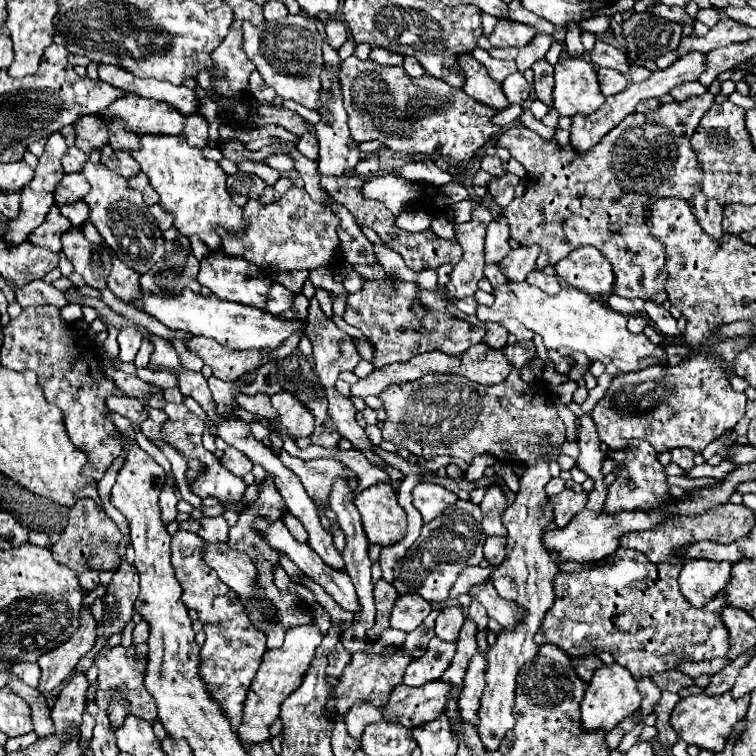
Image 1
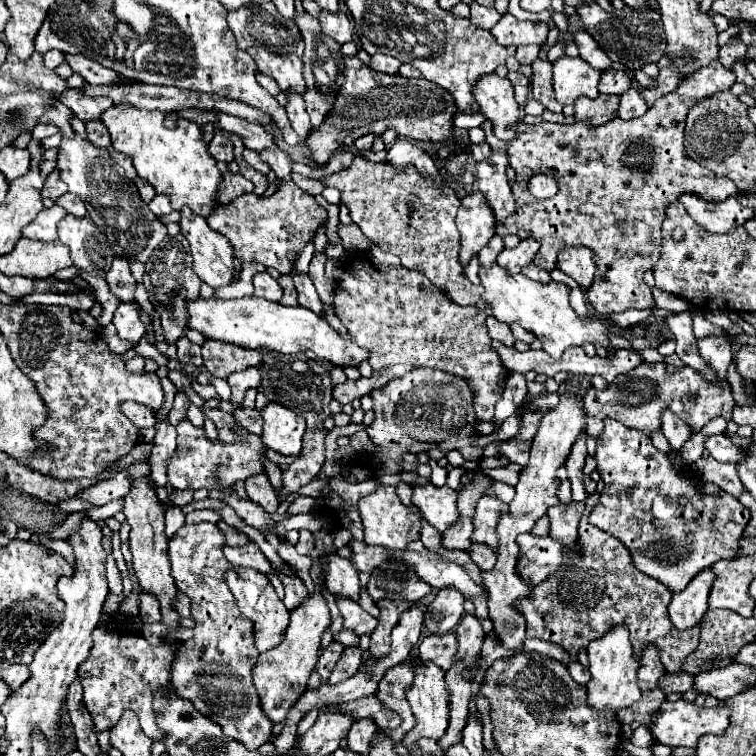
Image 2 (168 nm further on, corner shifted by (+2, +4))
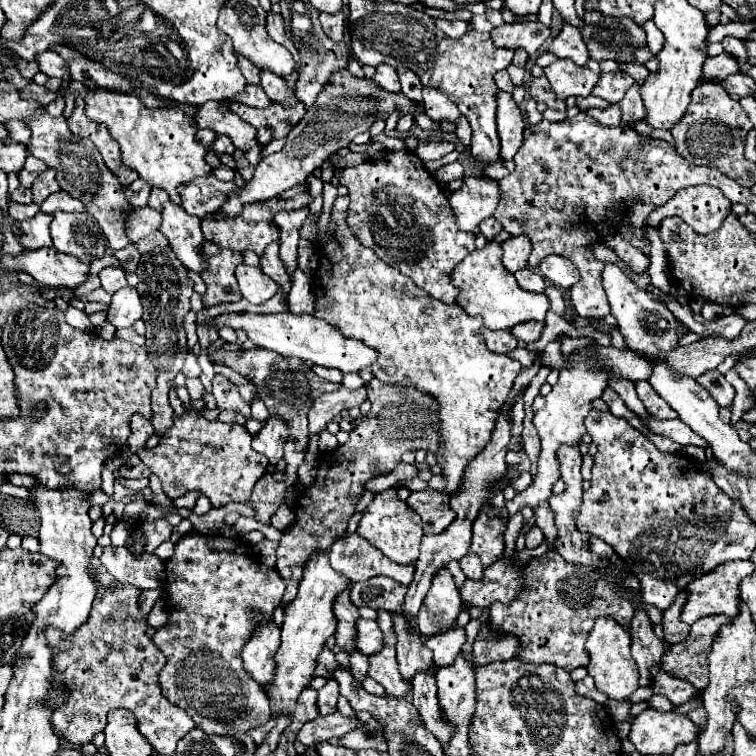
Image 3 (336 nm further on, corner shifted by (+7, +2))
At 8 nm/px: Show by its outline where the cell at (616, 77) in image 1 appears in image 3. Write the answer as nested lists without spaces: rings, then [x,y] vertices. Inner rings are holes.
[[[623,71],[619,73],[603,73],[599,83],[593,89],[593,95],[607,99],[609,103],[619,103],[627,89],[635,83],[635,79]]]

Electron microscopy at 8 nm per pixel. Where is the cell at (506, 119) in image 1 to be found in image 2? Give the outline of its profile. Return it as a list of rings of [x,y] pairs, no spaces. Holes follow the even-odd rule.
[[[458,113],[456,117],[454,117],[454,127],[458,127],[458,129],[470,129],[470,127],[480,127],[482,123],[484,123],[484,115],[480,117],[480,115],[464,115],[464,113]]]

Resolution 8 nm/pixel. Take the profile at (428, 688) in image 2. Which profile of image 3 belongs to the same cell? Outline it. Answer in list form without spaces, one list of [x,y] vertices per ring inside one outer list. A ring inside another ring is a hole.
[[[403,613],[393,615],[395,635],[397,635],[397,663],[403,679],[411,681],[417,673],[433,671],[433,655],[425,649],[421,637],[409,627]]]

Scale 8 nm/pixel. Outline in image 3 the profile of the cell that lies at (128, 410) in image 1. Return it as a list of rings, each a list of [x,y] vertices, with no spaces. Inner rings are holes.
[[[133,415],[131,417],[131,437],[127,441],[129,445],[129,451],[135,453],[139,447],[145,445],[145,441],[153,435],[153,425],[149,419],[145,419],[143,415]]]

